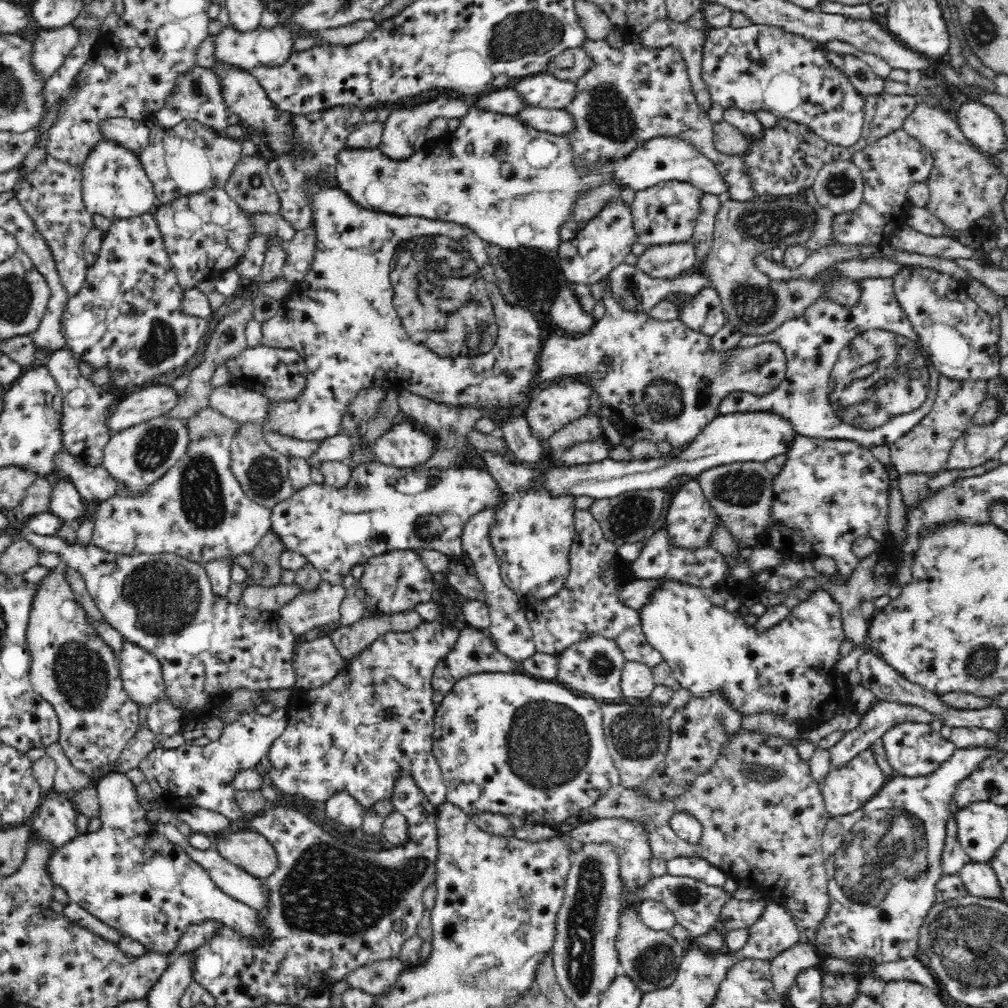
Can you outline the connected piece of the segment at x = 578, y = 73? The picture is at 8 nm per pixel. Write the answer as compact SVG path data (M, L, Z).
M578 47L561 52L549 64L546 72L556 78L577 82L578 78L584 76L592 67L593 60L584 49Z

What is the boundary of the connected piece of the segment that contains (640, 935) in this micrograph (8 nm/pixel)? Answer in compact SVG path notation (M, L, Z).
M632 904L622 908L615 947L619 954L621 973L629 976L640 991L648 993L667 988L674 983L687 946L682 946L669 931L653 931L648 928L639 919L637 907L638 905Z

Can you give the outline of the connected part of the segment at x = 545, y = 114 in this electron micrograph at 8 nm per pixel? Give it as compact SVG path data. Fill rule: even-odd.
M528 105L517 117L527 126L558 136L567 136L575 127L572 114L564 109L548 109Z

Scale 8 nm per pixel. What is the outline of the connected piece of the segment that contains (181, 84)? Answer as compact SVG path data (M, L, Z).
M197 66L176 76L176 86L168 94L166 106L159 110L154 119L157 124L168 129L182 121L198 121L200 125L223 136L228 126L241 124L239 116L230 111L222 99L222 85L218 75L212 71L212 68Z

